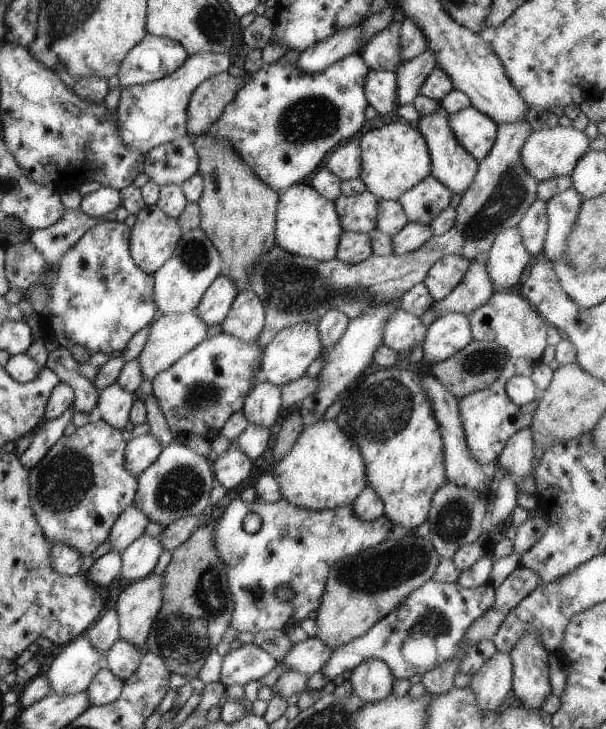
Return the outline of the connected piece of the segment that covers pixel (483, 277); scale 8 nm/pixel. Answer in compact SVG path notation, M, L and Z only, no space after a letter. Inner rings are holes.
M483 258L472 260L470 269L463 280L444 298L434 300L429 312L434 317L442 317L449 313L470 315L477 310L494 293L487 266Z

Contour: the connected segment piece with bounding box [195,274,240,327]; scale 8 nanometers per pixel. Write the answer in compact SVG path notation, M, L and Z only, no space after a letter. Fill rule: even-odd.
M219 274L205 291L195 310L210 327L222 323L239 292L237 283L231 277Z

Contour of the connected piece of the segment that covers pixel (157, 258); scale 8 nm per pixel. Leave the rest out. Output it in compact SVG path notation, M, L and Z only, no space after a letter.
M145 205L131 228L130 255L146 273L154 275L174 253L184 230L157 205Z

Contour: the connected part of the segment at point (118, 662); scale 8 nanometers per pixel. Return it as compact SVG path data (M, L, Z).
M119 640L106 652L106 668L113 671L121 680L126 681L137 669L147 650L138 649L134 644Z

